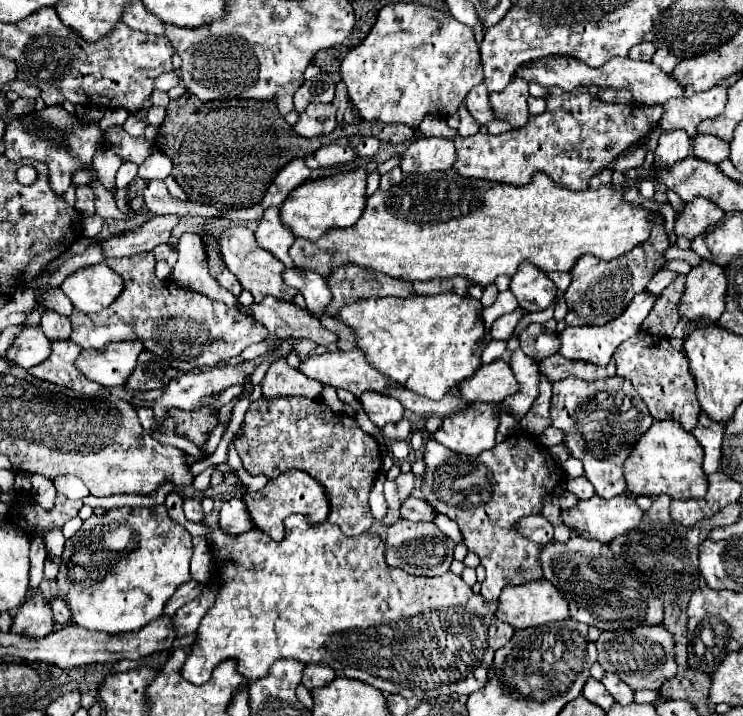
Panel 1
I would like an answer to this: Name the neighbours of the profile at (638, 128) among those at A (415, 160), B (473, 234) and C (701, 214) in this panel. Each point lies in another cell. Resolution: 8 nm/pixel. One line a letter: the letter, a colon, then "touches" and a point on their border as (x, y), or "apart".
A: touches (455, 154)
B: touches (520, 185)
C: apart

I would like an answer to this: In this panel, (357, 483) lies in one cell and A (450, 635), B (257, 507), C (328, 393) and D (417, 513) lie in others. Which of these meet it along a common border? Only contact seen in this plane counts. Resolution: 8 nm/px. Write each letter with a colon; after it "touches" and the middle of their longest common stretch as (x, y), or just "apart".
A: touches (343, 530)
B: touches (312, 478)
C: touches (330, 407)
D: apart

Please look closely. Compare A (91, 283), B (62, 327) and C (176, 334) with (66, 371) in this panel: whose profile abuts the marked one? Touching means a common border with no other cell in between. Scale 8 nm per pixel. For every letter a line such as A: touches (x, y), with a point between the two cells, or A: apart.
A: apart
B: touches (60, 339)
C: touches (76, 343)

